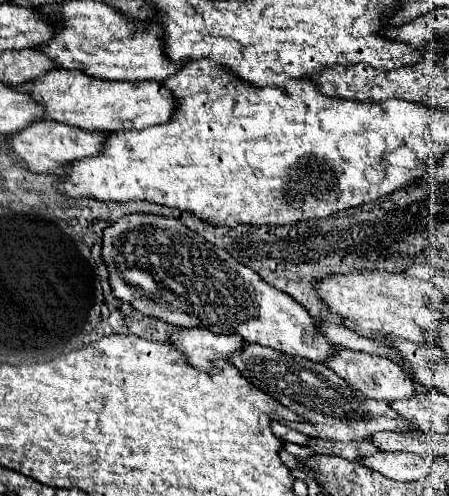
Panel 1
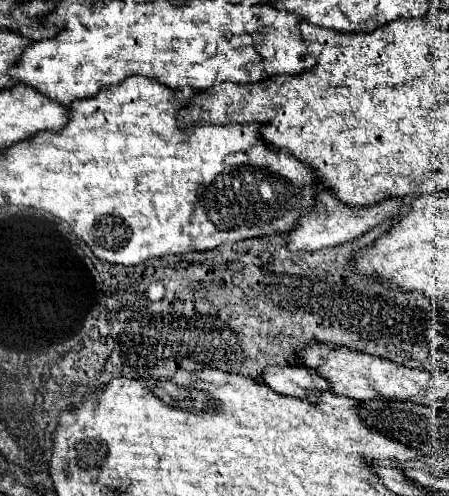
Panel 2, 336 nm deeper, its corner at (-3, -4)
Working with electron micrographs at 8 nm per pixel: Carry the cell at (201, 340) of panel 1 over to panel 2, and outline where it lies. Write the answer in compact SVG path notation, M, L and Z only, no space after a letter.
M268 366L264 372L264 384L268 384L272 390L280 394L302 398L310 404L318 404L320 396L330 390L328 380L308 366Z

